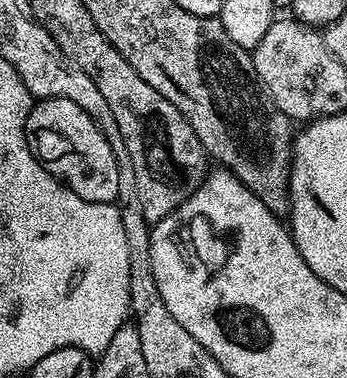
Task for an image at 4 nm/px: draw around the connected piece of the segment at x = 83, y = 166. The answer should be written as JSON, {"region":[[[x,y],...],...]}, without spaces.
{"region":[[[39,99],[34,102],[25,122],[25,139],[29,148],[41,164],[64,183],[76,195],[83,197],[83,201],[92,203],[116,203],[119,193],[119,165],[115,165],[115,153],[111,153],[111,145],[99,125],[75,101],[66,99]]]}

